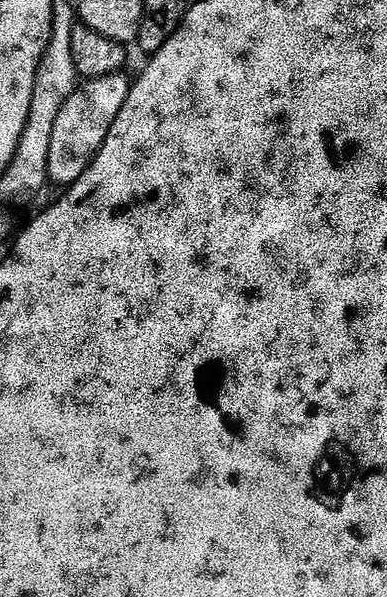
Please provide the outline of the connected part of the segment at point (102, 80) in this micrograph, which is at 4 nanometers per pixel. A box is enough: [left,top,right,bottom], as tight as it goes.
[47,73,131,187]

